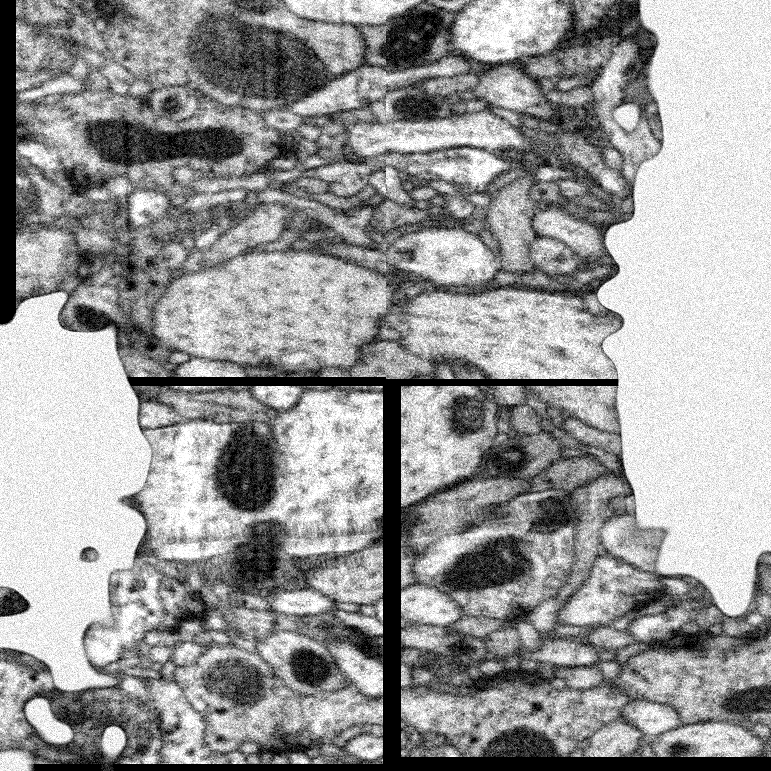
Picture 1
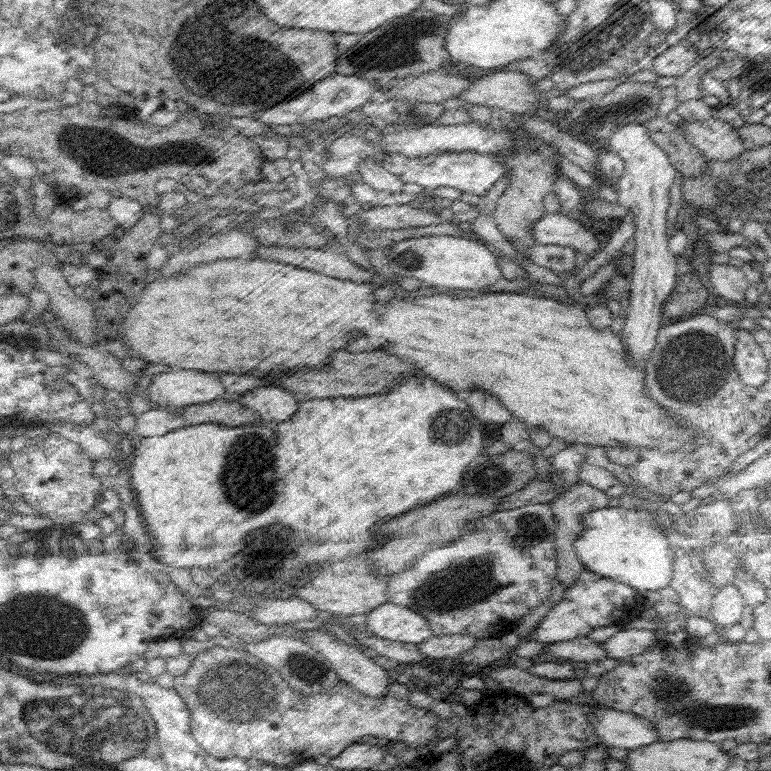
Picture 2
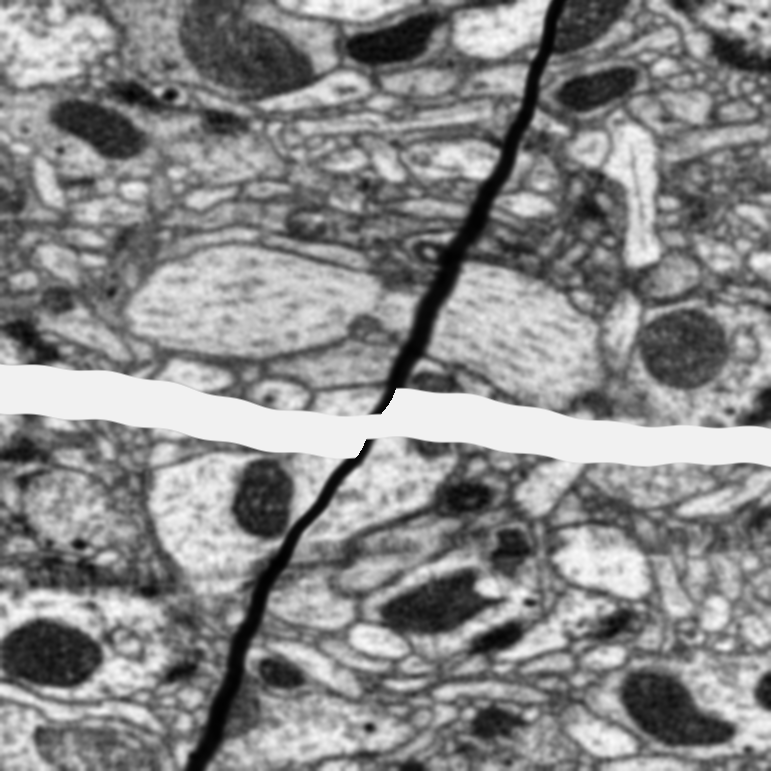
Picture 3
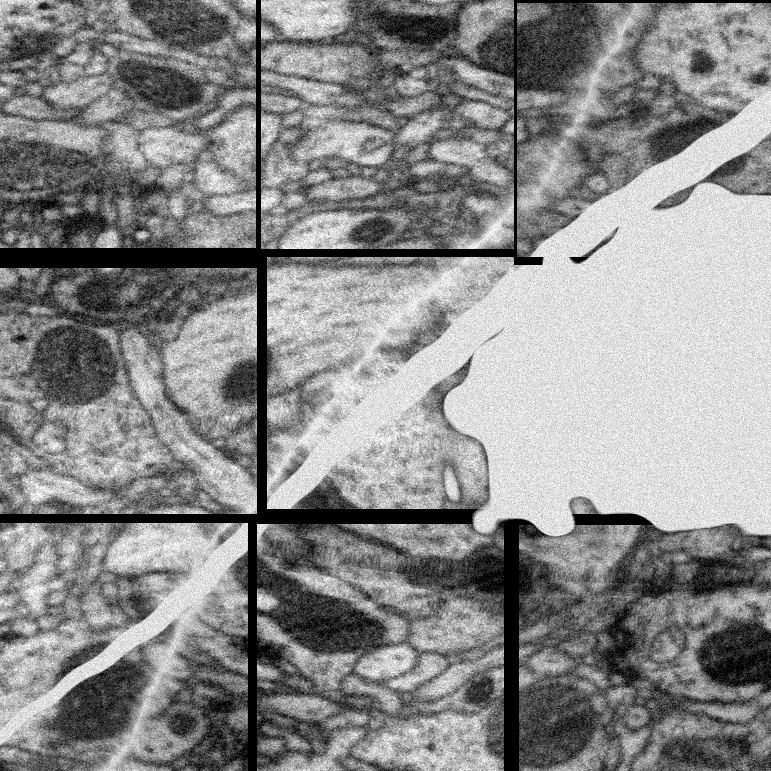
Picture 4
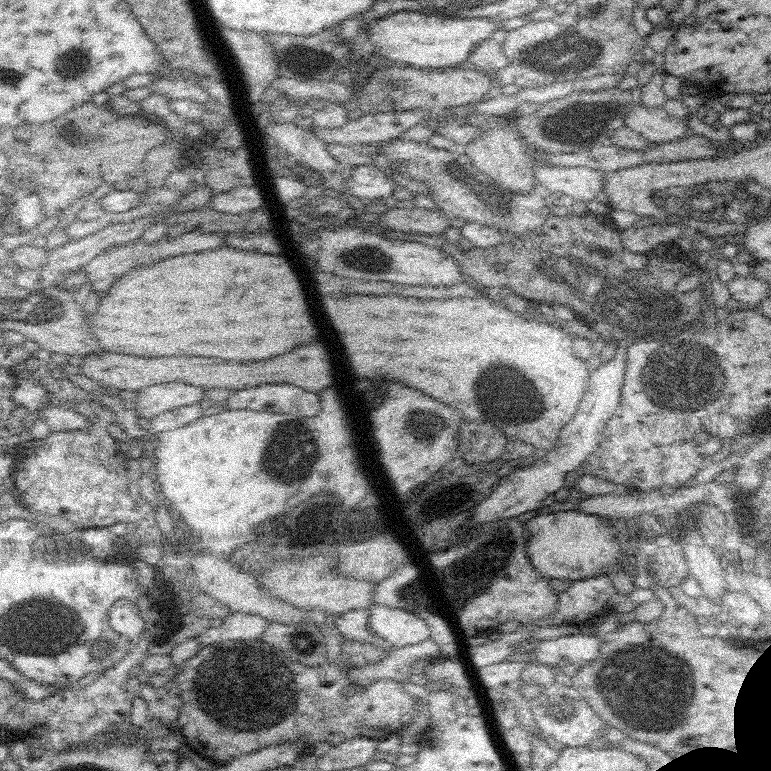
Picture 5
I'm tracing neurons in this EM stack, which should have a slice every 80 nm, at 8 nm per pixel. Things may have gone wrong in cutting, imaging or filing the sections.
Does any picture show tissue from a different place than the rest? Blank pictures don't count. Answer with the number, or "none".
none

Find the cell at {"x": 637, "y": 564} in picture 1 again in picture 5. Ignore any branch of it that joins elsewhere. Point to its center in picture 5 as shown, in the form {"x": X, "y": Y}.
{"x": 564, "y": 546}

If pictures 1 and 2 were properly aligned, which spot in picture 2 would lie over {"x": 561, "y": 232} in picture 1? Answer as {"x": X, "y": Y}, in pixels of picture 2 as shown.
{"x": 568, "y": 239}

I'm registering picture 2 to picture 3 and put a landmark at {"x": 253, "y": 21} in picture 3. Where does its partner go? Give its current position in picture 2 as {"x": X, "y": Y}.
{"x": 240, "y": 33}

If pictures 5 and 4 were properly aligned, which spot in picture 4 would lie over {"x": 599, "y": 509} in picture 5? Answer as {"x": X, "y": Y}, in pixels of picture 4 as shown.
{"x": 160, "y": 503}

